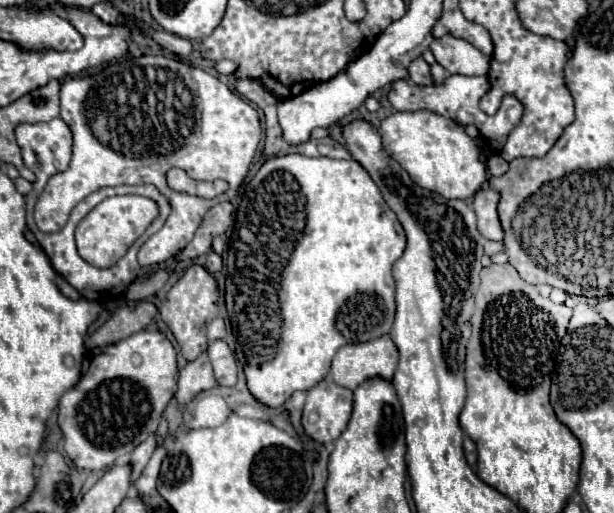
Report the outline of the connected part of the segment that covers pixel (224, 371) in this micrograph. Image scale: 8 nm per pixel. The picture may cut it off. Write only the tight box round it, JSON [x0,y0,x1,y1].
[208,341,236,387]

